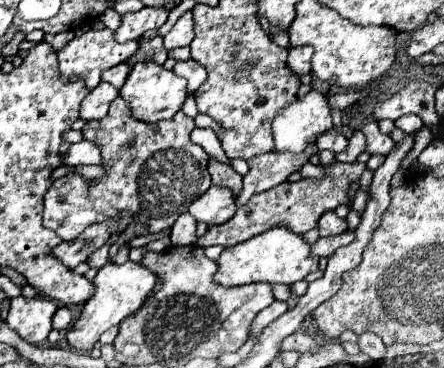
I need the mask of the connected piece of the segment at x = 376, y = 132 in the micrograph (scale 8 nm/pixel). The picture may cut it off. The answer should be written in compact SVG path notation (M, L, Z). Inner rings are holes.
M368 121L364 127L362 127L364 135L366 135L366 151L368 153L380 153L380 155L388 155L392 149L394 149L394 141L390 135L384 135L380 129L378 129L378 121Z

